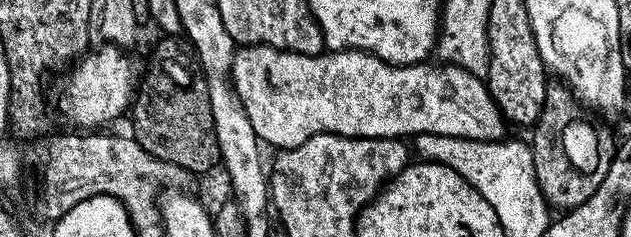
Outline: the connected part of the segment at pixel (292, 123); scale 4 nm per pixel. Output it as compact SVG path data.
M245 45L236 50L230 76L257 140L277 150L293 149L314 135L324 133L397 139L412 139L417 134L429 133L482 141L499 141L506 133L505 117L488 93L487 84L452 64L391 65L359 49L325 51L319 57L311 57L269 45Z

